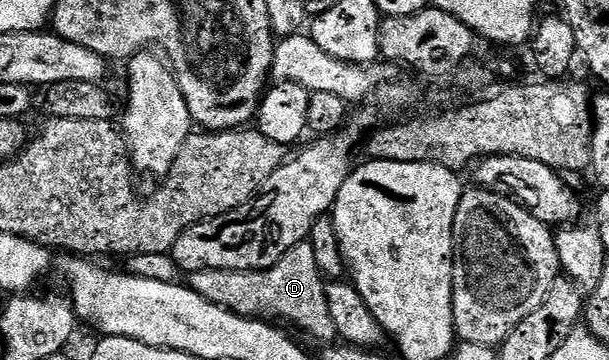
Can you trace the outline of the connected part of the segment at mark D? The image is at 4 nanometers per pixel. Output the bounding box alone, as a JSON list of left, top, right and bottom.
[189,241,338,344]

